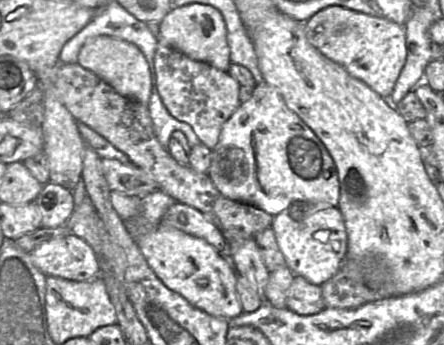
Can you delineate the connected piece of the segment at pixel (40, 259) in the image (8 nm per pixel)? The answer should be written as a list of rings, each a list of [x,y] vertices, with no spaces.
[[[68,234],[45,242],[30,252],[34,266],[46,276],[89,281],[99,276],[99,259],[82,238]]]

